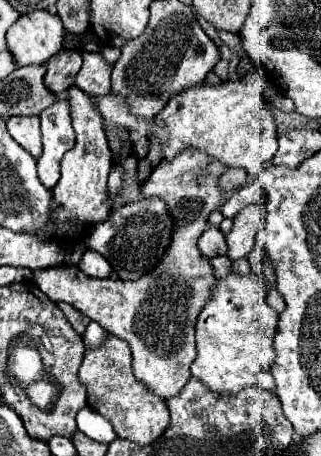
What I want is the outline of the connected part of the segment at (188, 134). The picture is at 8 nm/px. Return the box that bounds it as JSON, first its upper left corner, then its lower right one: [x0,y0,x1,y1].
[154,72,276,174]

